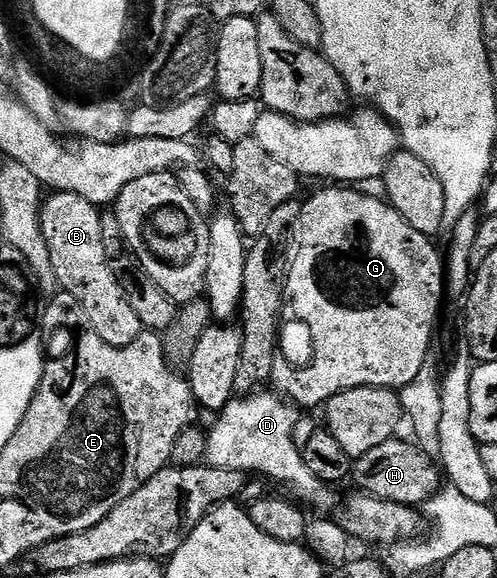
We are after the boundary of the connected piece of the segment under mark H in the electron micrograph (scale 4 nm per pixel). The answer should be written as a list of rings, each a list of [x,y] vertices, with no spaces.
[[[401,436],[379,444],[367,456],[359,456],[351,466],[351,482],[363,494],[370,494],[379,500],[403,504],[414,508],[424,507],[425,503],[441,489],[443,474],[438,463],[428,458],[420,447],[412,441],[404,442]]]

